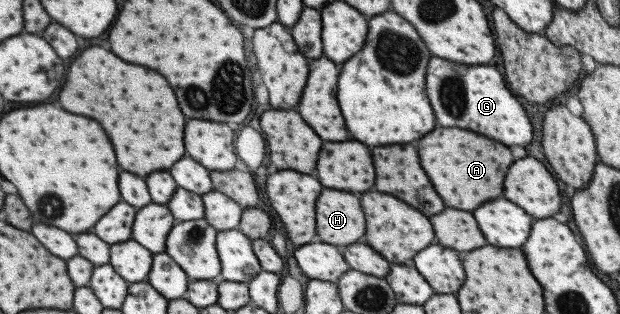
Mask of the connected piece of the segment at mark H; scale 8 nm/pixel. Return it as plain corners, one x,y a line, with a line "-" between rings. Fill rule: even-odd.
323,189
315,201
317,235
329,245
349,245
365,231
359,199
345,191

